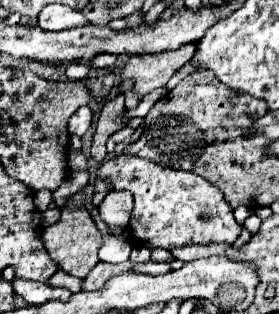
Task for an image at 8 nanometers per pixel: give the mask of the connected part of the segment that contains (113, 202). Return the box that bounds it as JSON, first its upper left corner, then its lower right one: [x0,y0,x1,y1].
[98,192,132,228]

